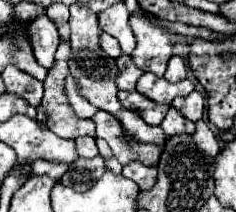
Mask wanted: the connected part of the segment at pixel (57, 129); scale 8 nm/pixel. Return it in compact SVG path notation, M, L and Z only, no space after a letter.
M61 41L55 53L55 65L45 79L45 97L41 107L47 115L47 127L65 139L77 139L79 135L95 137L95 125L91 119L79 119L67 103L63 83L67 77L67 61L71 55L69 41Z

